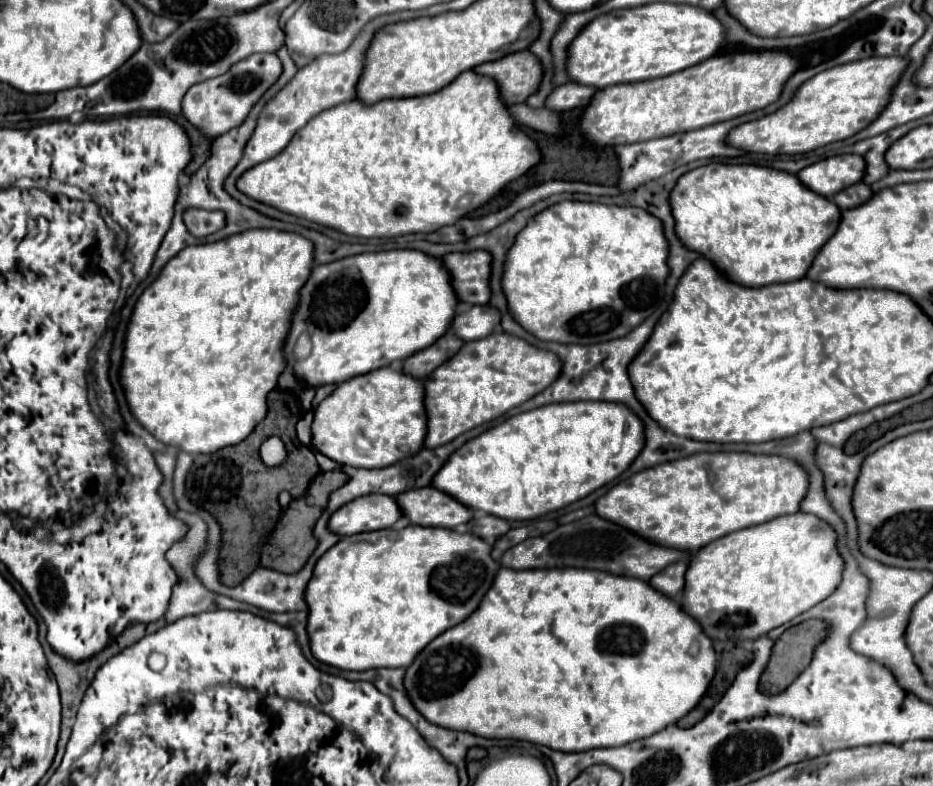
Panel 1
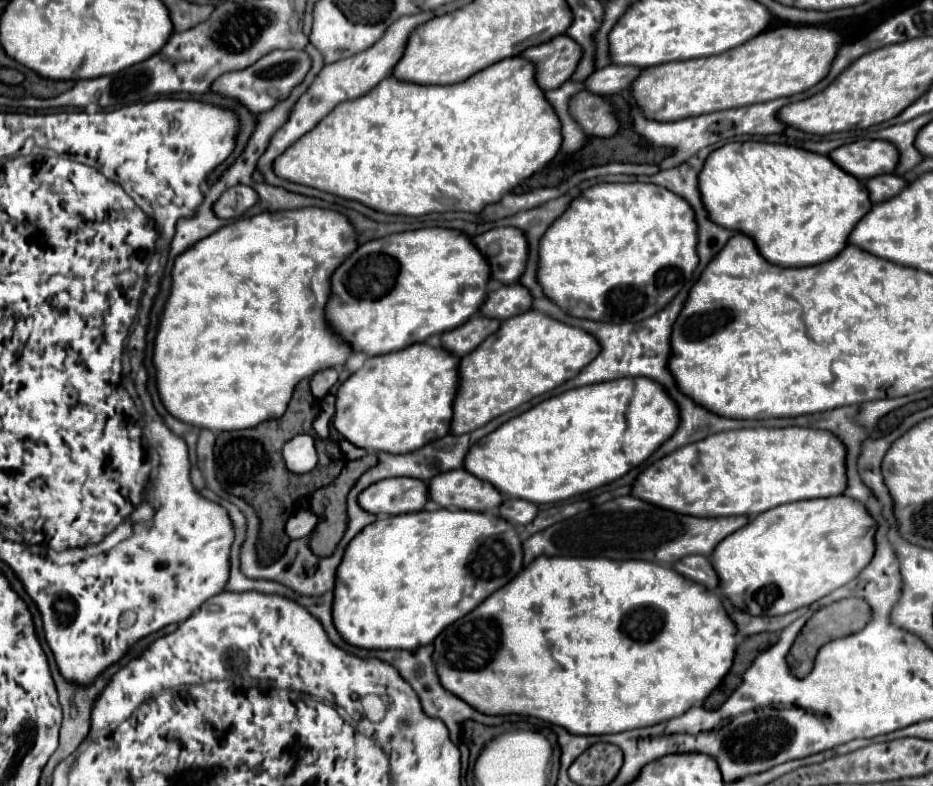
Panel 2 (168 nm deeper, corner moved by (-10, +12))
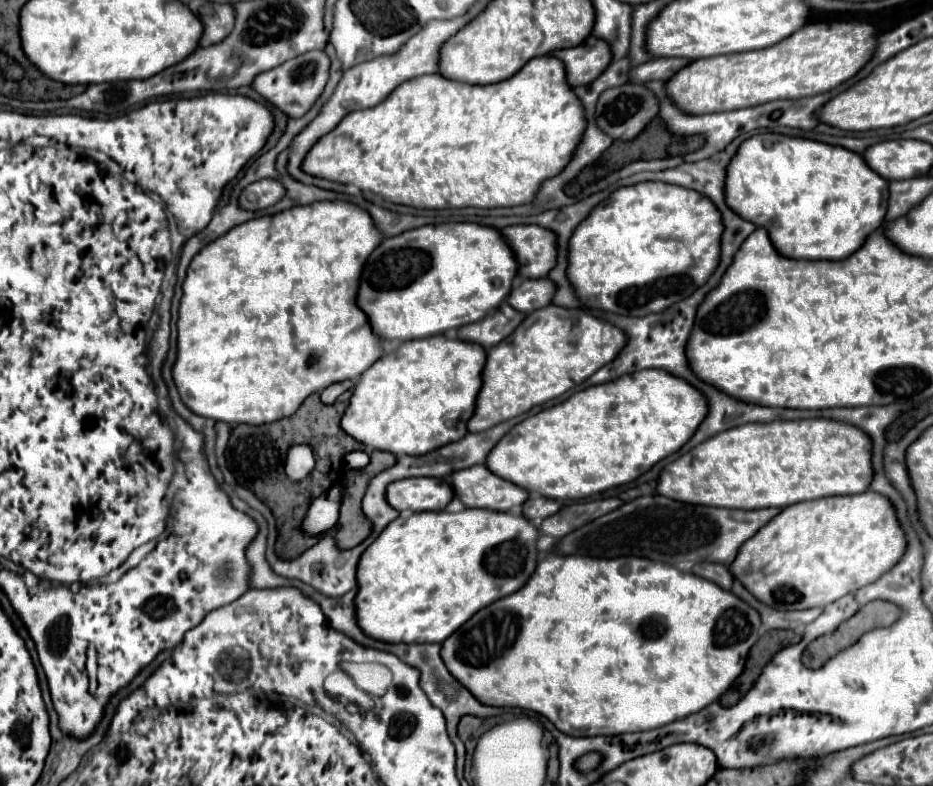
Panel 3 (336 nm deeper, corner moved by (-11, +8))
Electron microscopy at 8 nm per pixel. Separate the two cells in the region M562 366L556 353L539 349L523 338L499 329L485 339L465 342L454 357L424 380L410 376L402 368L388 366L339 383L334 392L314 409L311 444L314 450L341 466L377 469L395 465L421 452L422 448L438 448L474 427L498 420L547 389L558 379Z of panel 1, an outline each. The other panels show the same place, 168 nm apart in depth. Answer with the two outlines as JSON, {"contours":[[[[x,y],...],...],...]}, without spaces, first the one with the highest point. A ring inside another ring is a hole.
{"contours":[[[[501,329],[488,335],[485,339],[467,341],[459,348],[454,357],[448,359],[436,368],[426,379],[425,408],[427,411],[428,429],[425,438],[425,448],[438,448],[452,442],[456,437],[466,433],[474,427],[498,420],[515,407],[527,402],[530,398],[539,395],[547,386],[554,383],[561,374],[563,363],[556,353],[548,349],[530,345],[516,335],[504,332]]],[[[381,367],[365,375],[357,375],[336,386],[334,392],[314,409],[312,422],[312,446],[325,457],[341,466],[364,469],[384,468],[412,457],[425,448],[428,429],[423,380],[410,376],[402,368]]]]}

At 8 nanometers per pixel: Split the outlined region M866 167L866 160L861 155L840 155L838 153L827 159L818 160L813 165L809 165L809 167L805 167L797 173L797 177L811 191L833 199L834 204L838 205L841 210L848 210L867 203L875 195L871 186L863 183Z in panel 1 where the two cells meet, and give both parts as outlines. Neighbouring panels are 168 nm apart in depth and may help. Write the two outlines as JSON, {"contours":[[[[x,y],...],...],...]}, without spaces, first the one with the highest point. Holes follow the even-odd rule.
{"contours":[[[[838,153],[805,167],[797,177],[811,191],[832,199],[835,193],[849,185],[863,182],[866,167],[866,160],[861,155]]],[[[858,182],[858,184],[849,185],[846,189],[835,193],[832,199],[834,200],[834,204],[838,205],[841,210],[848,210],[867,203],[874,195],[875,192],[872,191],[871,186]]]]}

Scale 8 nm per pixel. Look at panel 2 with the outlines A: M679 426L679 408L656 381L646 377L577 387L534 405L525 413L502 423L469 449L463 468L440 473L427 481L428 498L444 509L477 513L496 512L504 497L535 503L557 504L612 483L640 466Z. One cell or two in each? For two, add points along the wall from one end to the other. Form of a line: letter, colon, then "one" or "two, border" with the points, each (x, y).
A: two, border (463, 469), (491, 484), (504, 496)

